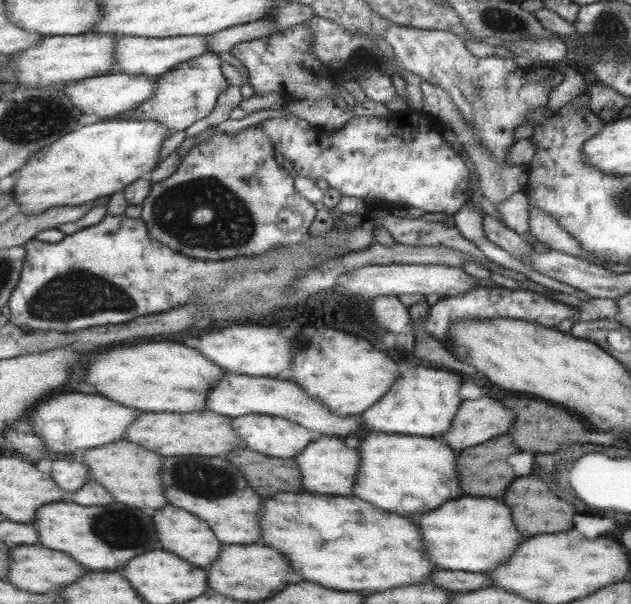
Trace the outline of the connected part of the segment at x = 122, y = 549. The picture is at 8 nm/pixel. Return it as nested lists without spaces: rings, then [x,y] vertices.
[[[68,499],[43,506],[35,525],[41,532],[41,542],[45,546],[73,554],[73,558],[83,566],[91,570],[121,570],[133,558],[145,554],[145,548],[163,548],[153,518],[153,511],[139,510],[124,502],[114,502],[109,506],[83,506]]]

